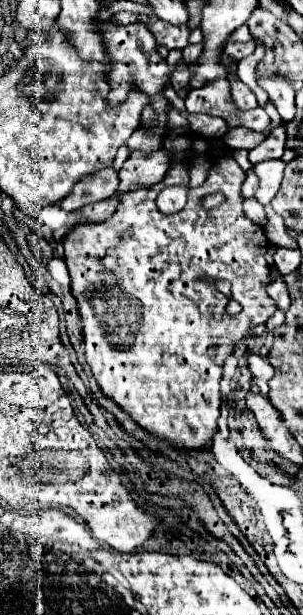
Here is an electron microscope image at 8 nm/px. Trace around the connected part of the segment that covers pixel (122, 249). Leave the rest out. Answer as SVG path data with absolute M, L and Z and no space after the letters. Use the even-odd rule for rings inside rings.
M191 131L191 149L185 149L179 159L171 161L163 181L123 193L111 219L103 223L79 223L61 241L63 259L73 275L73 283L97 285L97 289L85 291L83 299L77 299L83 321L85 359L93 377L101 391L115 399L133 421L179 449L211 447L221 407L223 361L253 325L265 323L275 313L275 301L267 295L267 285L271 283L271 269L265 261L269 241L263 229L249 221L243 211L245 197L241 195L241 185L245 171L229 151L225 143L203 143L203 137ZM199 155L205 157L211 167L205 183L191 189L189 169ZM171 185L189 189L187 205L179 213L163 215L155 199L161 189ZM213 191L225 193L227 201L215 209L203 209L199 199ZM215 279L227 279L231 283L231 297L243 305L239 315L227 315L225 305L229 297L217 291Z

